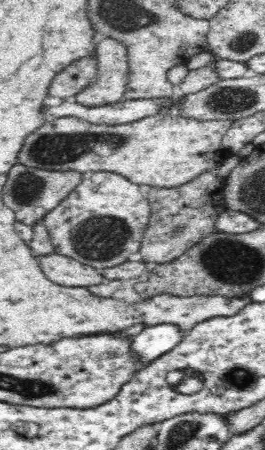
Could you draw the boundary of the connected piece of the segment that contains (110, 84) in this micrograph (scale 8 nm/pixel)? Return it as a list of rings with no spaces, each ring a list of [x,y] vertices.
[[[100,37],[100,41],[95,45],[97,47],[97,68],[98,79],[96,83],[85,87],[78,95],[75,95],[75,101],[84,104],[84,106],[101,106],[113,104],[122,101],[123,93],[127,87],[129,65],[128,49],[123,41],[118,41],[113,37]]]

